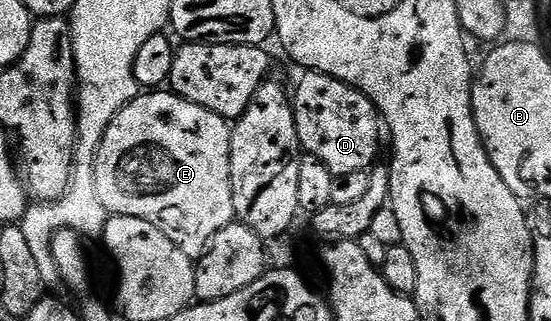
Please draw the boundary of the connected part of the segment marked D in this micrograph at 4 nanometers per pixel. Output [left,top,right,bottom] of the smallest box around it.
[291,71,382,177]

